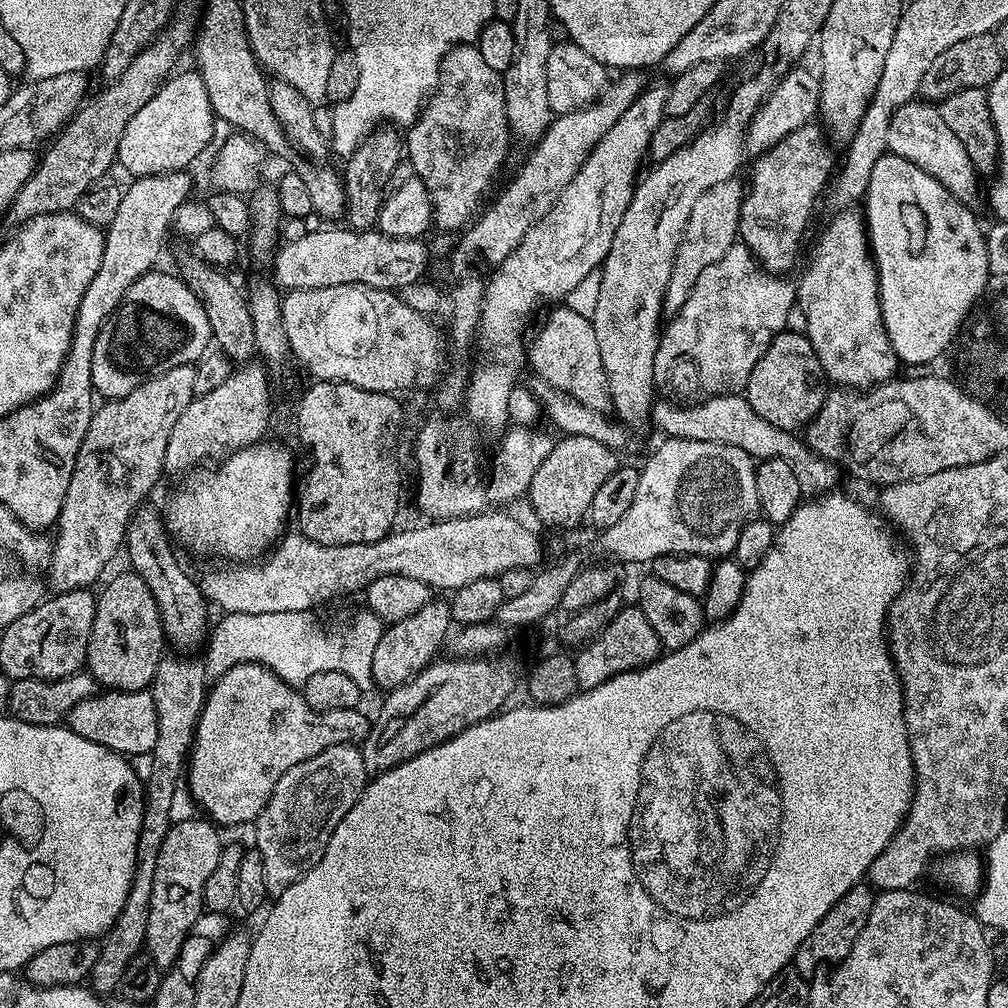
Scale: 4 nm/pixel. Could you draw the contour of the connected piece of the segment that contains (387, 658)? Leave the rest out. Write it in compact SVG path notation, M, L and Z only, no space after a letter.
M447 599L429 600L422 610L410 614L401 620L393 620L381 631L378 644L370 651L372 658L372 684L375 687L391 690L402 686L412 676L416 676L423 668L427 668L437 655L436 647L447 641L453 627L452 609Z

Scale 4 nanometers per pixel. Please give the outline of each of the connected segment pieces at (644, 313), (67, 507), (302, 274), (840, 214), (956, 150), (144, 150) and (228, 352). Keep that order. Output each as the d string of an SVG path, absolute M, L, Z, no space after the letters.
M768 68L746 77L729 94L720 120L713 119L701 128L688 145L670 154L670 158L653 163L653 168L643 173L632 191L630 206L626 206L618 230L614 230L614 242L610 242L610 250L598 269L601 284L590 319L594 338L598 340L598 354L602 356L608 393L612 395L611 411L629 430L642 427L650 418L650 405L654 400L652 370L656 342L662 331L660 316L664 312L664 295L690 210L694 210L694 202L698 202L706 190L737 175L740 163L746 160L744 129L777 79L777 73Z
M192 364L174 366L156 376L141 379L140 384L130 390L130 394L117 400L104 400L101 408L99 405L93 411L74 462L74 470L70 474L66 502L62 502L60 516L55 523L57 532L52 540L52 555L46 573L47 587L53 593L69 592L75 588L91 589L91 584L103 574L104 567L115 558L116 551L121 551L130 518L147 501L144 499L162 477L166 442L170 442L170 430L174 430L174 422L178 422L182 410L186 410L194 398L195 373Z
M336 226L308 232L275 253L277 256L272 264L272 276L281 289L365 284L371 288L399 290L425 275L423 272L428 264L428 248L423 244L423 239L394 238L385 236L379 230L357 232L347 226L332 227Z
M840 210L835 214L836 217L825 226L820 232L820 241L812 248L812 261L808 264L808 269L801 274L800 280L796 284L796 298L798 301L798 307L802 314L805 315L805 328L804 332L807 335L810 346L814 348L814 354L818 358L820 368L823 370L825 377L829 381L832 380L833 385L843 386L848 390L867 390L877 382L883 382L885 380L891 380L897 375L896 368L898 369L898 361L896 359L896 352L893 351L889 344L889 338L884 330L884 320L880 314L880 292L876 285L876 264L872 260L872 254L868 247L868 233L866 231L866 220L859 211L852 212L854 210Z
M914 99L909 104L898 106L886 129L886 142L891 155L914 162L914 166L930 174L930 178L942 182L942 186L946 186L946 190L955 200L961 200L966 206L972 206L979 196L981 199L982 186L980 190L980 184L976 181L978 179L976 168L971 164L962 142L942 120L940 109L935 103Z
M176 74L165 80L154 98L150 98L150 102L146 102L130 122L126 122L116 158L119 167L124 167L132 178L160 176L163 172L187 169L187 164L211 142L214 113L210 98L199 75L191 75Z
M195 254L181 258L178 275L184 281L184 285L202 302L202 306L206 310L206 318L210 322L212 340L220 343L217 344L219 351L223 352L225 357L232 362L251 361L257 355L258 349L245 293L239 292L224 277L224 274Z

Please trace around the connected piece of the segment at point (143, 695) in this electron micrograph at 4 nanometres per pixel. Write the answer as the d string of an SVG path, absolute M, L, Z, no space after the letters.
M108 690L103 694L86 698L78 702L78 706L71 708L66 717L67 728L90 742L98 742L98 746L106 746L111 752L119 752L125 758L147 757L154 746L154 738L158 736L158 720L154 714L151 691Z

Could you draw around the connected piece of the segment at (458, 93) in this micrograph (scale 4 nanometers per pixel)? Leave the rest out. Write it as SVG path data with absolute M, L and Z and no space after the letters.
M457 44L440 59L440 76L436 79L436 87L407 132L406 160L412 163L416 171L413 172L415 179L421 180L430 194L433 225L444 232L460 227L463 229L481 211L485 203L484 195L495 182L508 156L510 133L504 117L504 81L501 73L490 70L489 64L472 44Z

